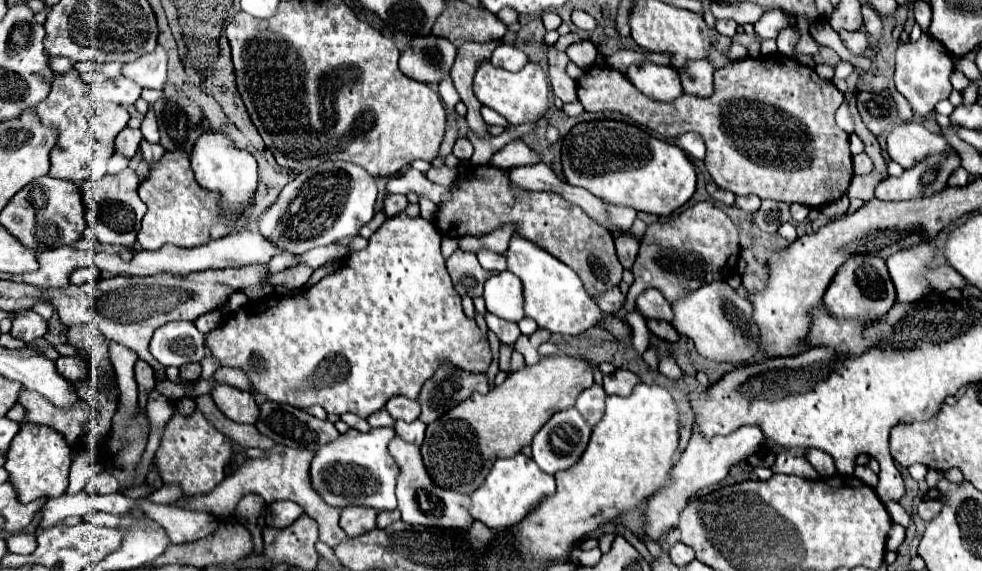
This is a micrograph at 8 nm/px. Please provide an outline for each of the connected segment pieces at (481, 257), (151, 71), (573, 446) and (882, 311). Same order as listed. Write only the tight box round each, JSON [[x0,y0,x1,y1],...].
[[476,249,506,271],[122,45,168,89],[532,407,590,475],[824,255,896,321]]

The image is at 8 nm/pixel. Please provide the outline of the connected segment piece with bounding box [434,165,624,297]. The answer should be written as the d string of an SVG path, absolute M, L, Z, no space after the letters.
M470 165L450 187L450 199L438 205L434 225L446 237L482 237L508 223L514 223L514 235L532 241L534 245L550 251L556 259L566 263L578 273L590 297L616 287L622 279L624 267L620 265L614 249L614 237L580 207L568 203L558 193L526 191L510 183L510 169L490 165Z

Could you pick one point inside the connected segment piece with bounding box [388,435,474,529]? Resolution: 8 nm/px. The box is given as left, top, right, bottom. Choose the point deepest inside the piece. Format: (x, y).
(419, 500)

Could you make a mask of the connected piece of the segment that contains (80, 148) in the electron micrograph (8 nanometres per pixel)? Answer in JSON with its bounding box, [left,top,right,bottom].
[34,69,130,183]

